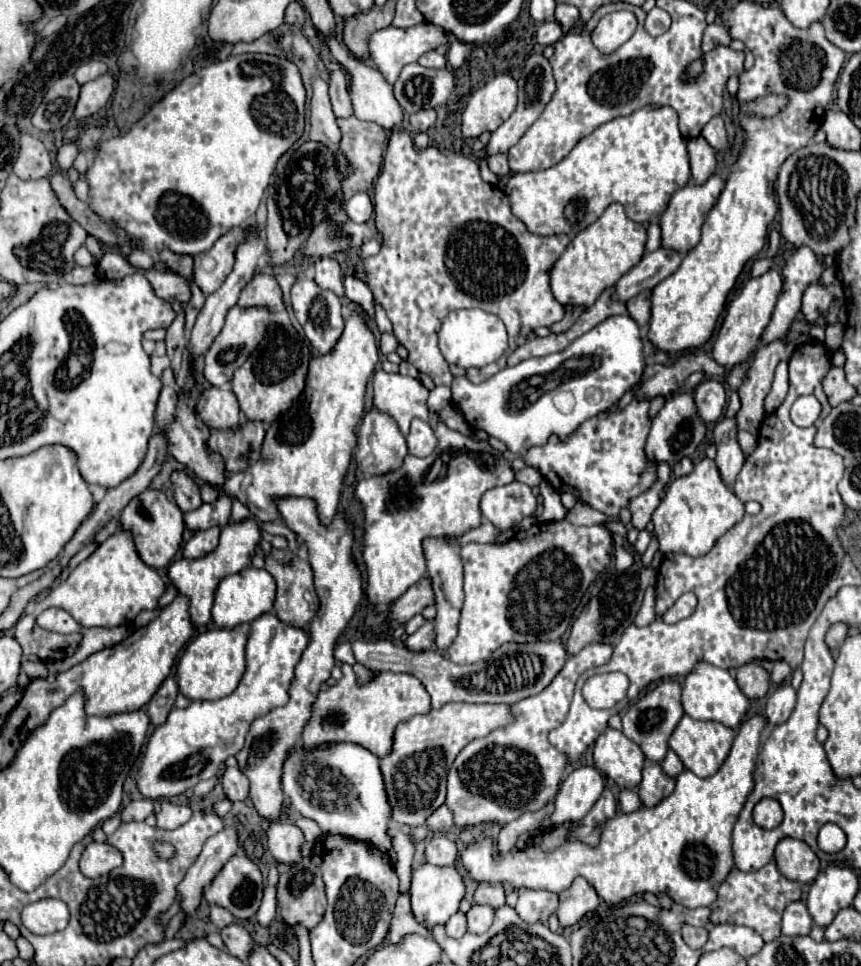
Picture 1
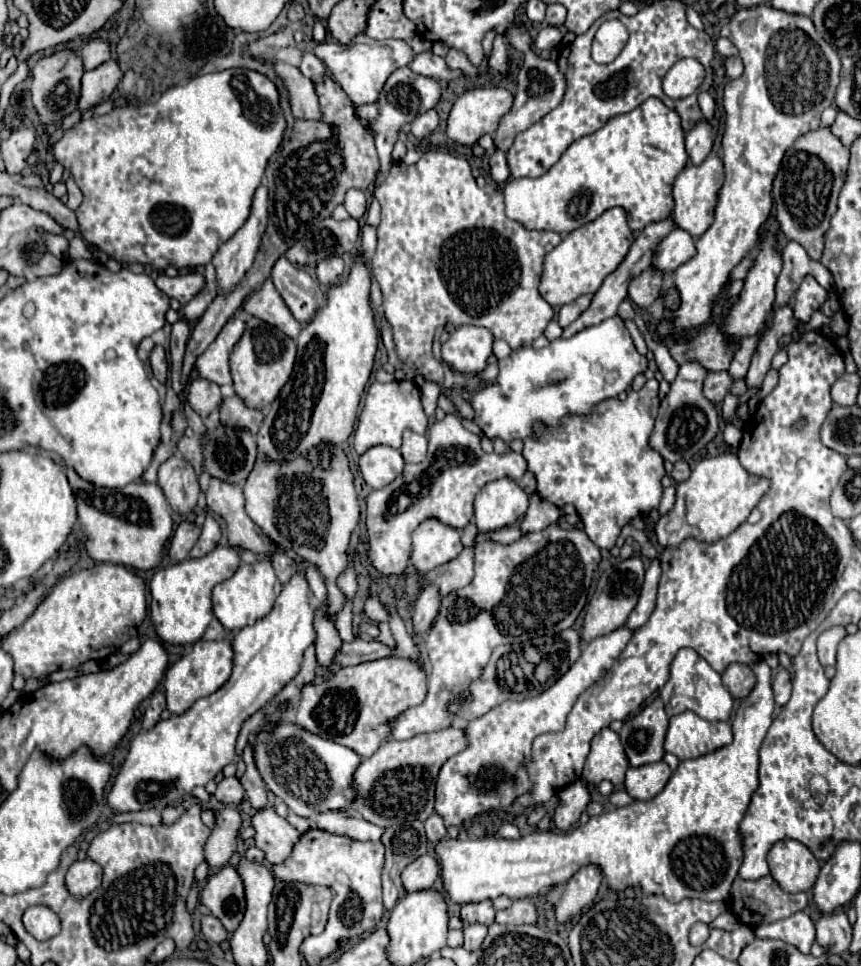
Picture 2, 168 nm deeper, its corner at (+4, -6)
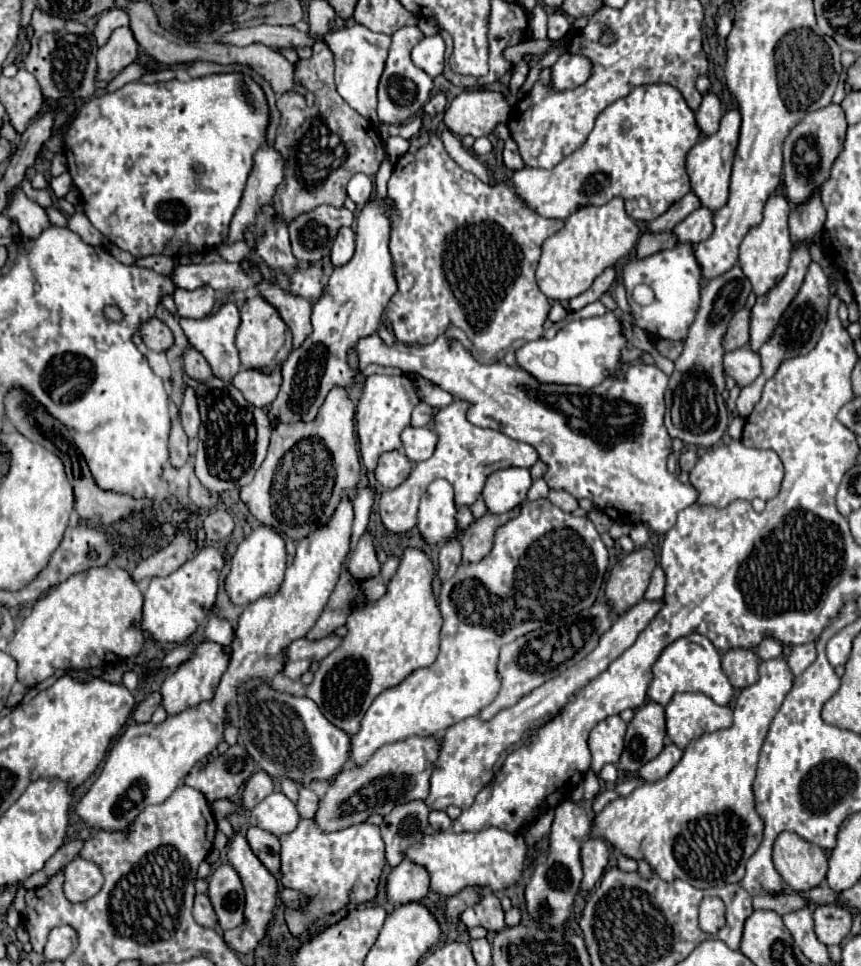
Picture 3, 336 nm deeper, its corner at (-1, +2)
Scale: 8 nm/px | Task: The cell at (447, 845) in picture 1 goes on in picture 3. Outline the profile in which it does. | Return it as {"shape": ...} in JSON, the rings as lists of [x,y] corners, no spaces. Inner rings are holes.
{"shape":[[[404,859],[388,875],[388,901],[392,905],[402,905],[406,901],[420,901],[430,891],[428,869]]]}

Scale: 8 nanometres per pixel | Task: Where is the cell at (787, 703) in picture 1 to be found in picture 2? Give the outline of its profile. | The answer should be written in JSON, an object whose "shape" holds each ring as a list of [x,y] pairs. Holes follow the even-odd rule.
{"shape":[[[781,669],[777,677],[773,679],[773,693],[779,707],[783,707],[791,697],[791,673],[787,669]]]}

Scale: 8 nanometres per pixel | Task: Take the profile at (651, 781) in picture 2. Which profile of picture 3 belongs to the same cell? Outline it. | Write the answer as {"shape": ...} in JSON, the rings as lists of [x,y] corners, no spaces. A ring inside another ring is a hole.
{"shape":[[[668,745],[668,747],[664,747],[664,751],[658,757],[654,757],[646,765],[642,765],[636,773],[624,771],[624,777],[630,779],[630,777],[638,775],[638,777],[642,777],[644,781],[650,781],[650,783],[660,781],[662,777],[666,777],[674,769],[674,765],[680,761],[680,757],[682,757],[682,751],[676,745]]]}

